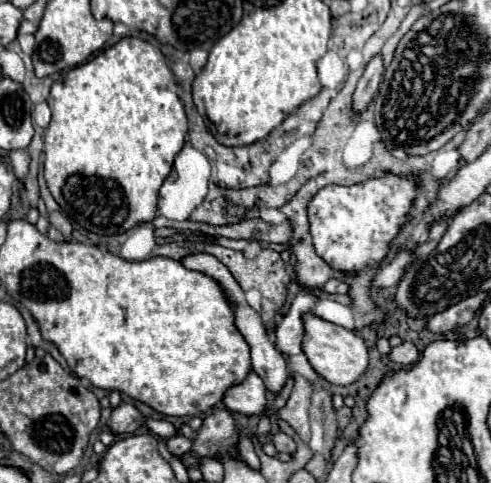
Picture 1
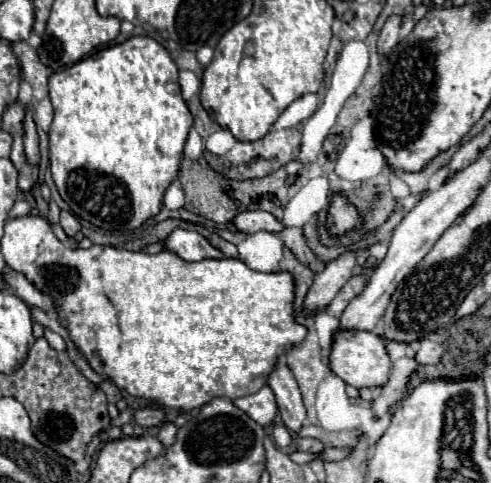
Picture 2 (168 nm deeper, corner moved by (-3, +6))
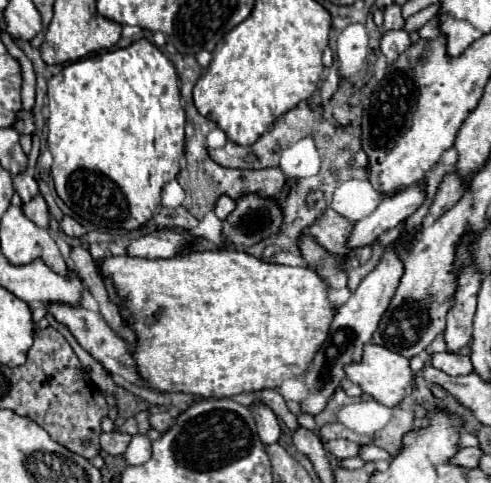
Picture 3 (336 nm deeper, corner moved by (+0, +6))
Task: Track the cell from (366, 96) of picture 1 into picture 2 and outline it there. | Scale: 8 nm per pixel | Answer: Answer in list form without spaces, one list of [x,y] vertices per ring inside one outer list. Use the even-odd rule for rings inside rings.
[[[392,16],[388,18],[388,22],[380,32],[378,54],[388,54],[398,44],[398,34],[400,34],[400,16]]]

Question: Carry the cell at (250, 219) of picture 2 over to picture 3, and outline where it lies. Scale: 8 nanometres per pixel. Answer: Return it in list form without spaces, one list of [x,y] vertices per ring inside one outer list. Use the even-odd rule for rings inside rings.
[[[219,196],[219,200],[215,202],[215,214],[217,214],[217,218],[221,218],[221,220],[225,220],[225,216],[229,216],[229,212],[233,212],[233,200],[229,198],[229,196]]]

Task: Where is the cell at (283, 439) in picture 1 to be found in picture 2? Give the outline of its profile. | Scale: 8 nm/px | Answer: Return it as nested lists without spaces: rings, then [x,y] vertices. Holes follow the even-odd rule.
[[[298,438],[296,448],[302,450],[302,452],[320,452],[320,450],[324,450],[324,446],[314,438]]]

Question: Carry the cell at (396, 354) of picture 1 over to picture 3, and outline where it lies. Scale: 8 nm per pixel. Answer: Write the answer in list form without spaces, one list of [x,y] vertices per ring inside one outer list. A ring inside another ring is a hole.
[[[443,352],[433,356],[433,368],[443,370],[449,376],[465,376],[473,372],[471,358],[467,354],[453,354],[453,352]]]

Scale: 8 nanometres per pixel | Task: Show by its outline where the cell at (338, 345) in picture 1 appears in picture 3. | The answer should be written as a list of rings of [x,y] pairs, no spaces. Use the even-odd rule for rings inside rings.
[[[373,342],[365,344],[361,364],[349,364],[349,366],[345,366],[345,374],[347,374],[347,378],[353,384],[361,386],[361,390],[365,394],[369,394],[371,398],[375,398],[377,402],[381,402],[381,404],[385,404],[389,408],[401,404],[401,400],[407,394],[407,388],[415,384],[415,374],[409,368],[409,358],[405,358],[405,356],[401,356],[397,352],[391,352],[391,350],[383,348],[383,346],[377,346]]]

